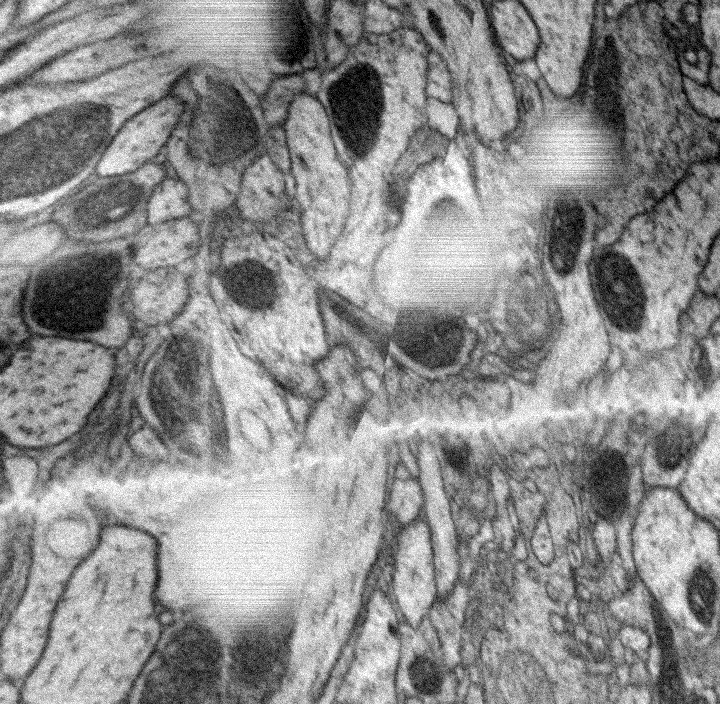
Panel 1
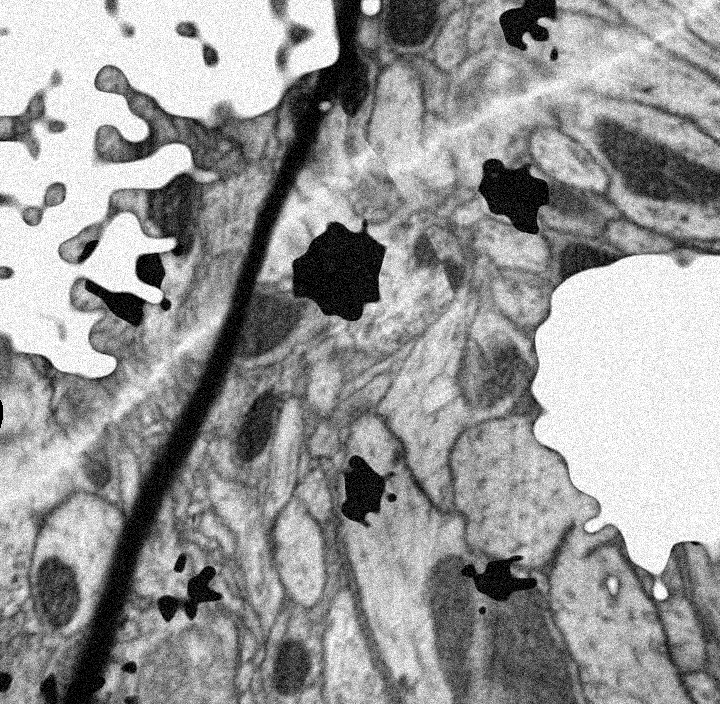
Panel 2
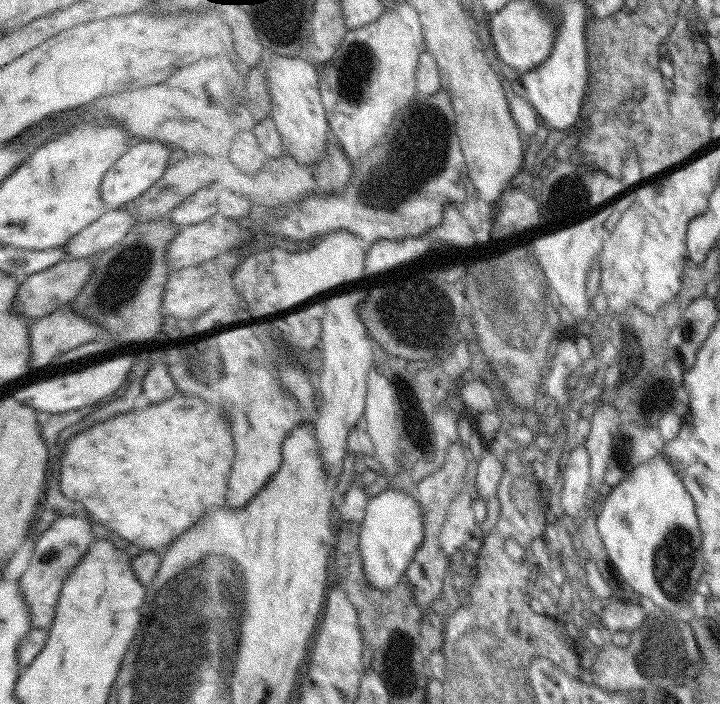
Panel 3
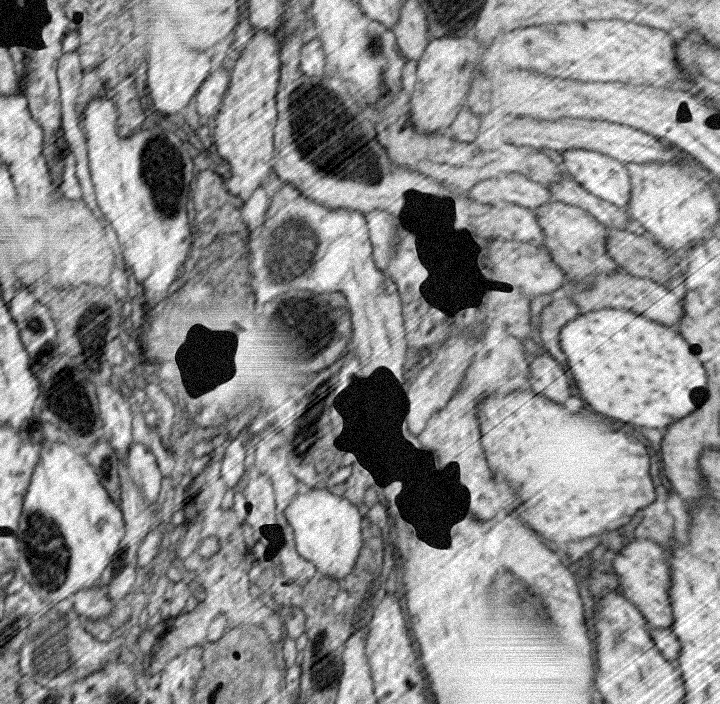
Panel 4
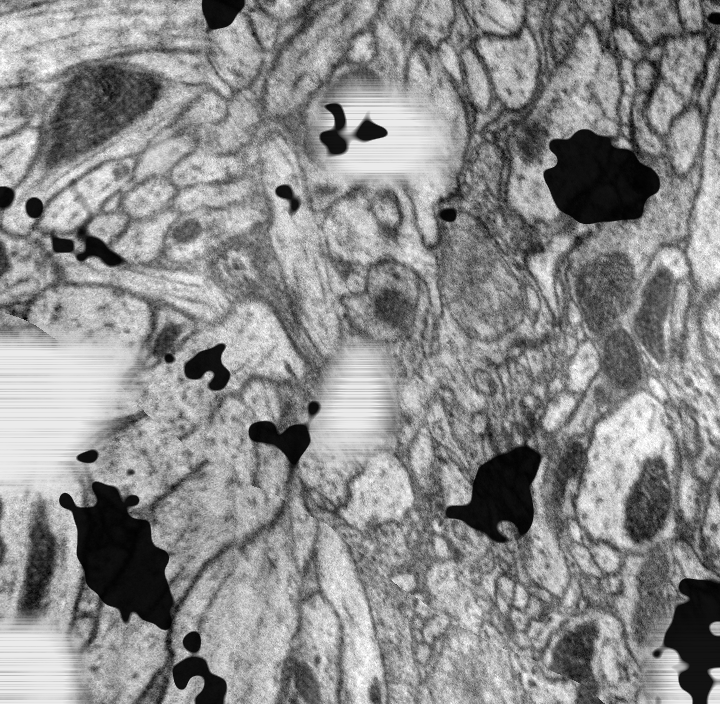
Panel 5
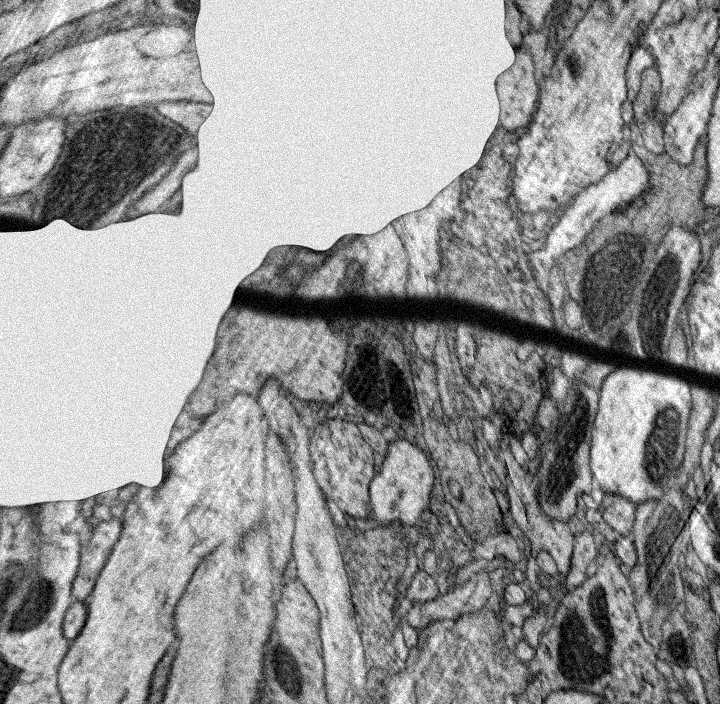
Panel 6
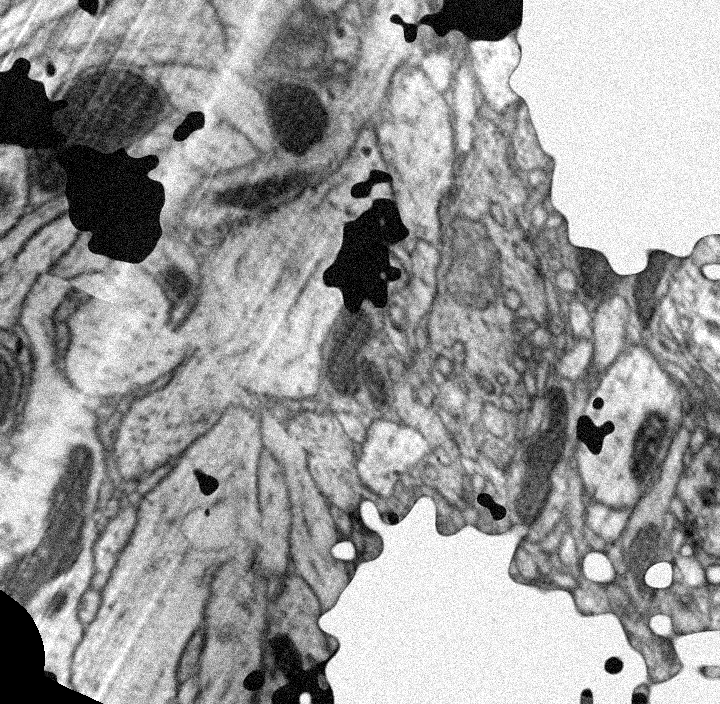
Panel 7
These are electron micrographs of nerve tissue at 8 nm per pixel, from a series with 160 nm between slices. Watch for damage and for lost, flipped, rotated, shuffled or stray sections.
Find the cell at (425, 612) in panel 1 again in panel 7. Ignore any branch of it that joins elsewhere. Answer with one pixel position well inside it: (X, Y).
(391, 449)

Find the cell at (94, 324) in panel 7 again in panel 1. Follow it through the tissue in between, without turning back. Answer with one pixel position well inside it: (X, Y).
(44, 395)

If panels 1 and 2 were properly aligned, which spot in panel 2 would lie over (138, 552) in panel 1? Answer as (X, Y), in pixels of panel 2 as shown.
(564, 528)

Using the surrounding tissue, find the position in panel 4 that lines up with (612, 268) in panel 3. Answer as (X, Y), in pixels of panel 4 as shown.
(103, 279)

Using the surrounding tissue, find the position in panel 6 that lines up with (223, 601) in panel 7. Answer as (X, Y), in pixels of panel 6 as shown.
(212, 602)

